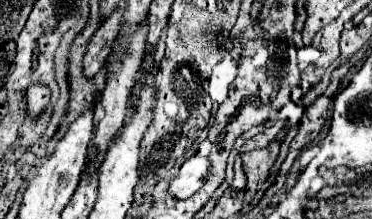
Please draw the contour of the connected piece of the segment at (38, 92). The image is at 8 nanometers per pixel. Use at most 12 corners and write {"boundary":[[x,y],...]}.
{"boundary":[[40,83],[28,89],[28,113],[38,117],[50,91]]}

